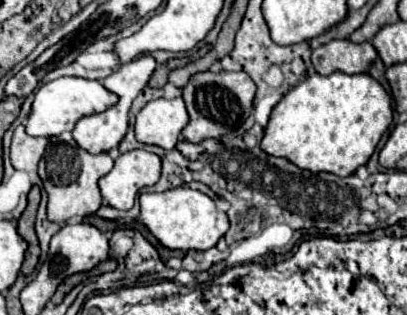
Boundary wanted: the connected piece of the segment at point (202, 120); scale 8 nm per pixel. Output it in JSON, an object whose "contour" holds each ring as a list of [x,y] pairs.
{"contour":[[[202,71],[202,73],[192,75],[192,79],[188,81],[188,85],[182,91],[184,91],[186,109],[190,115],[190,123],[184,127],[182,135],[184,135],[184,139],[198,143],[198,141],[204,141],[210,137],[218,139],[234,129],[238,129],[246,121],[246,117],[250,115],[256,85],[250,79],[250,75],[244,71],[240,71],[240,73]]]}

